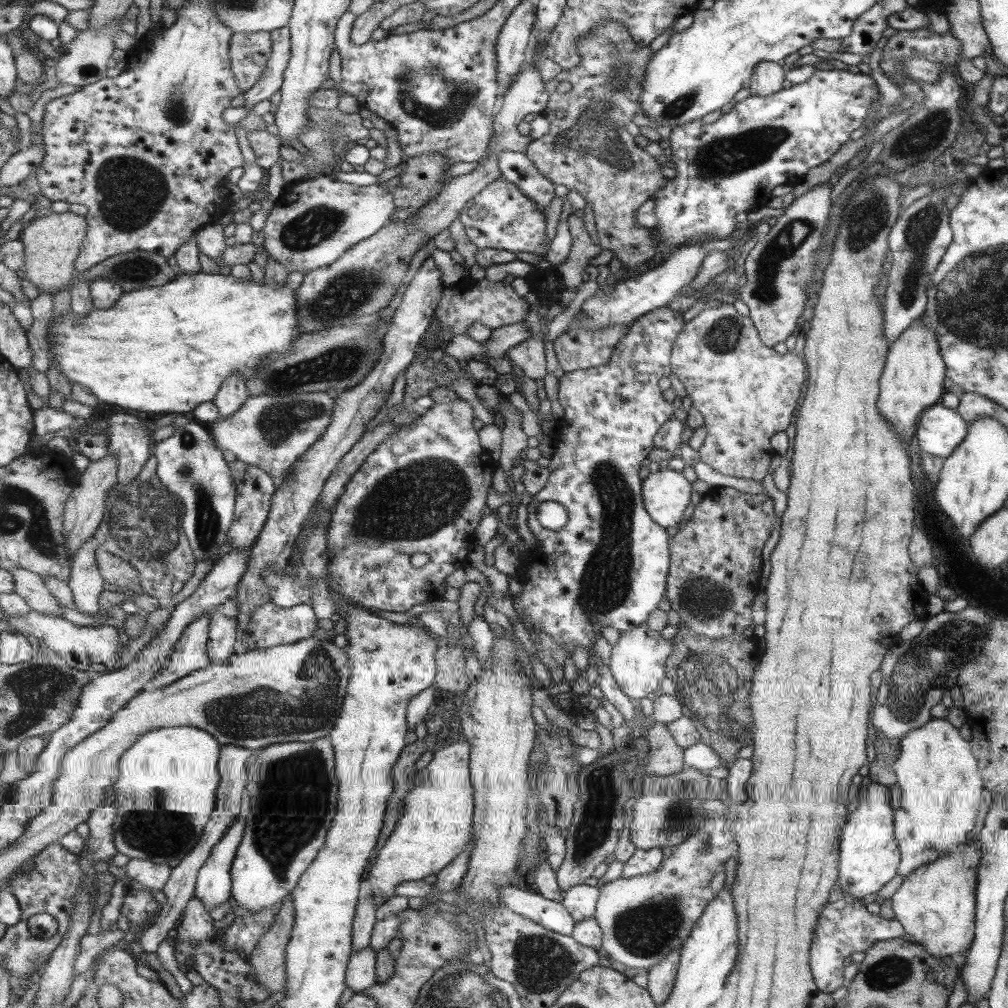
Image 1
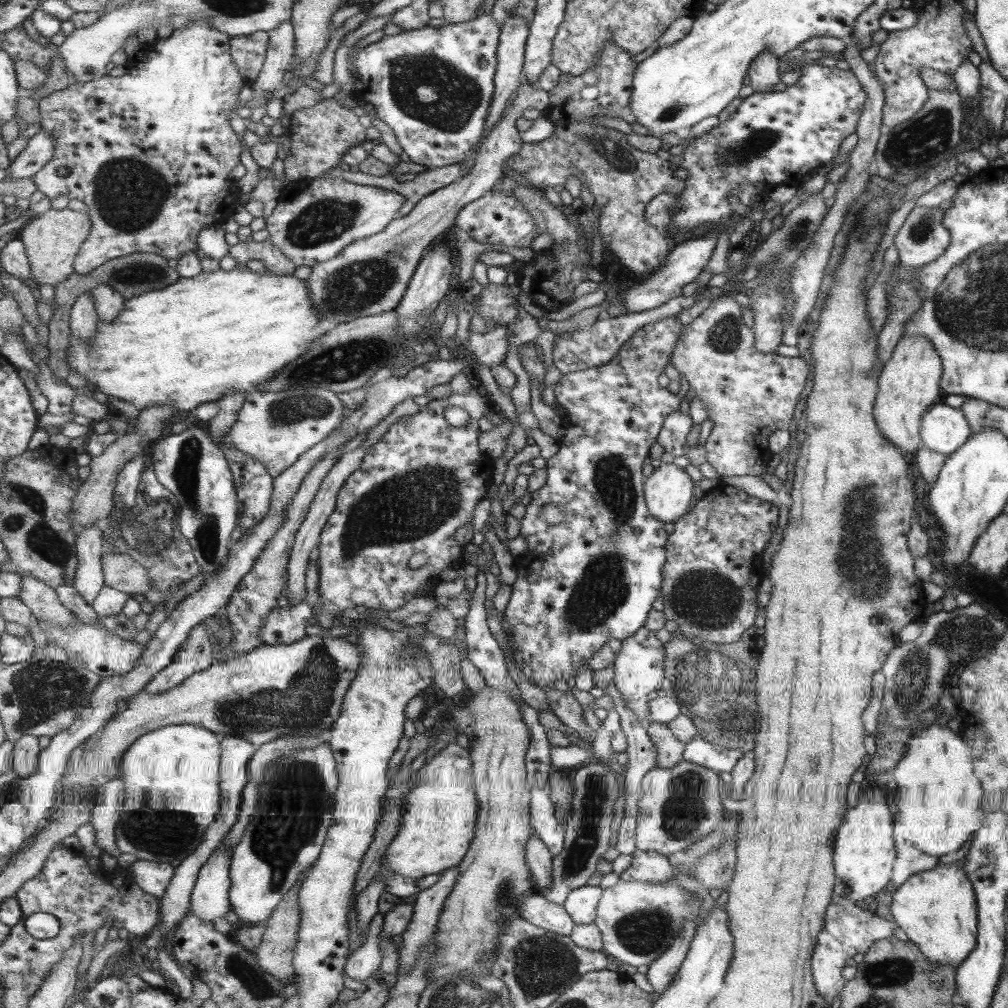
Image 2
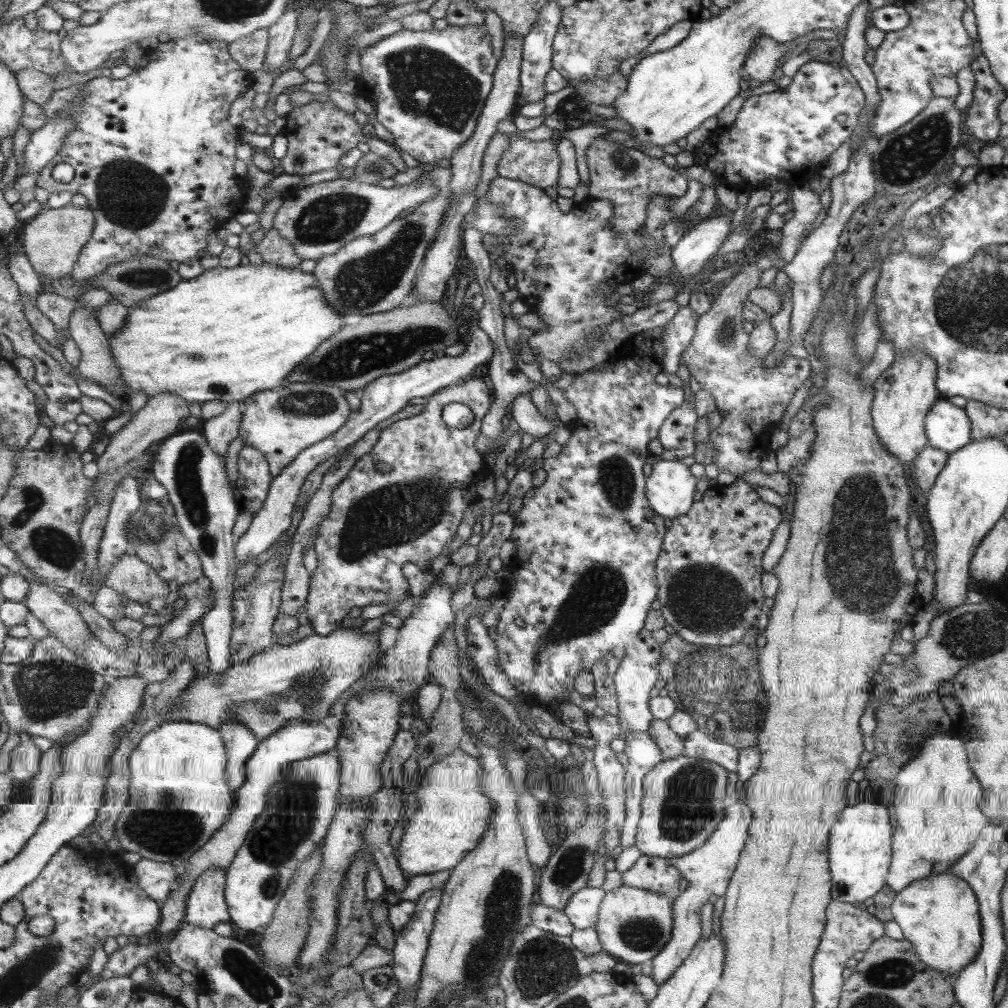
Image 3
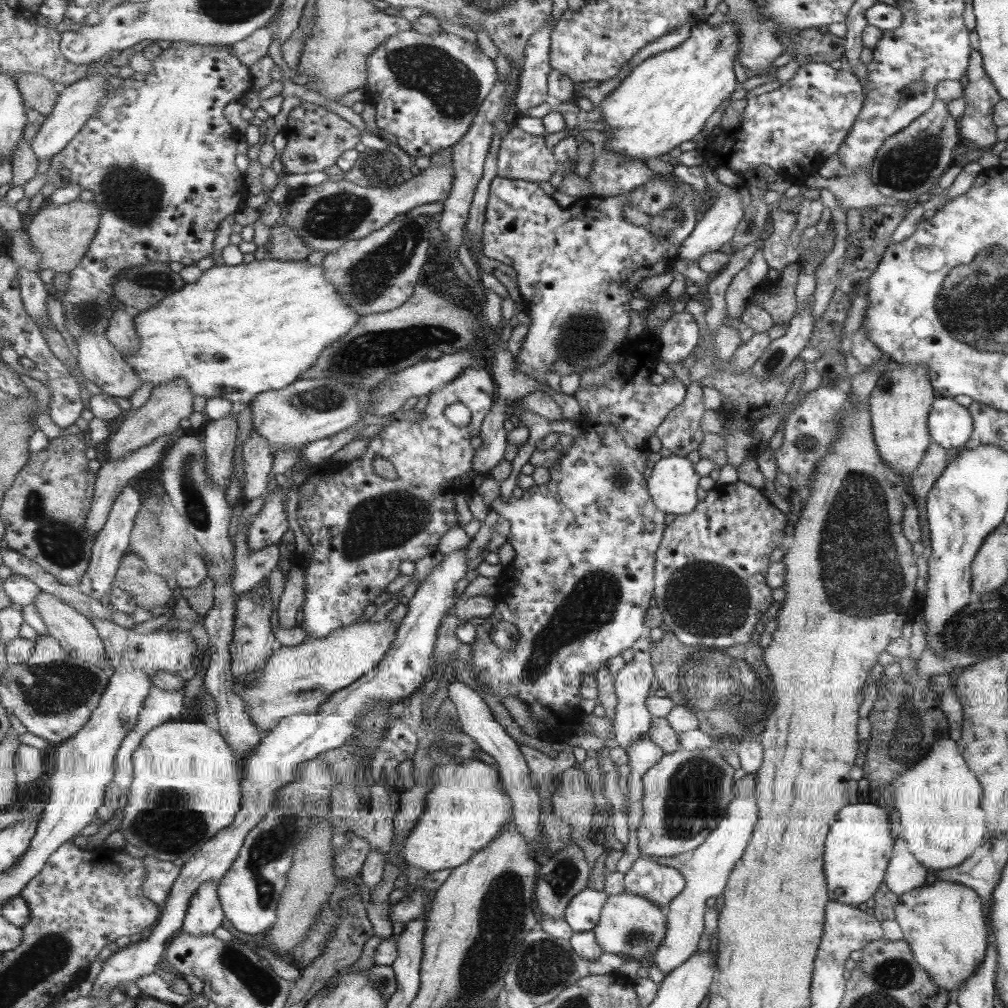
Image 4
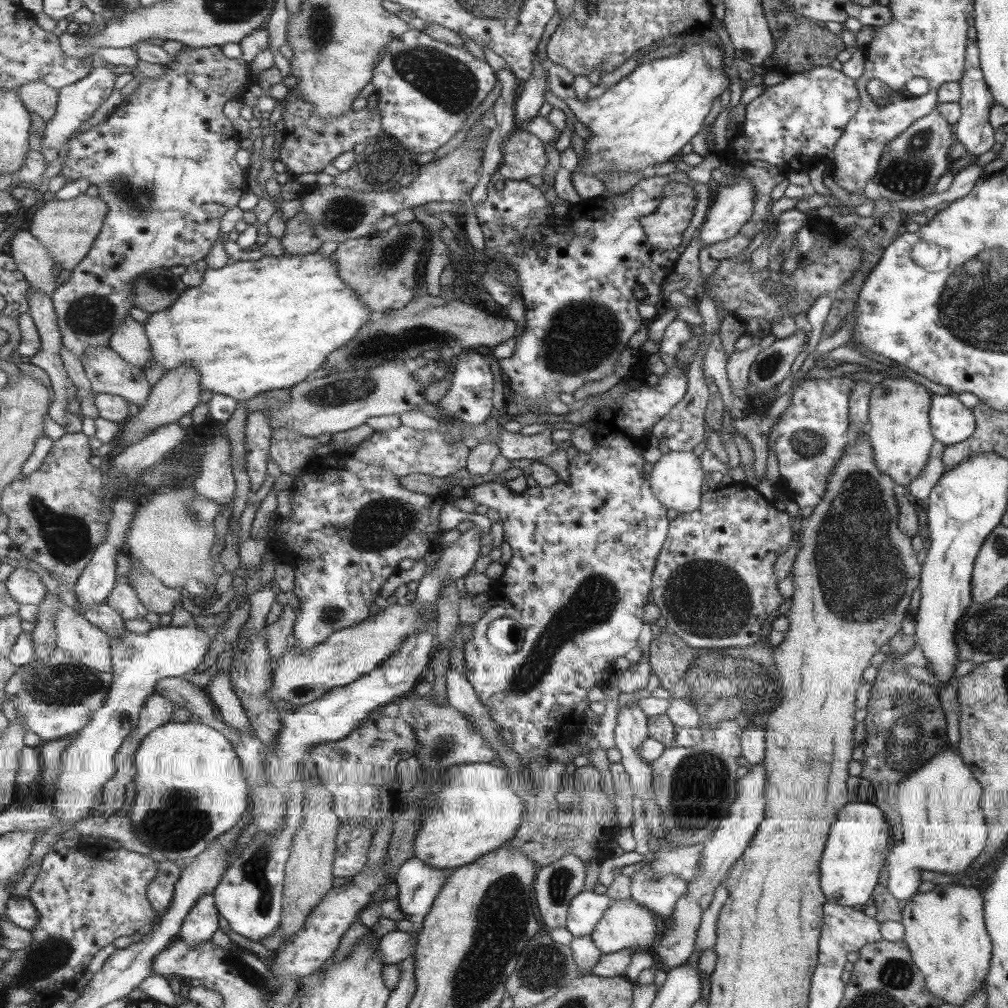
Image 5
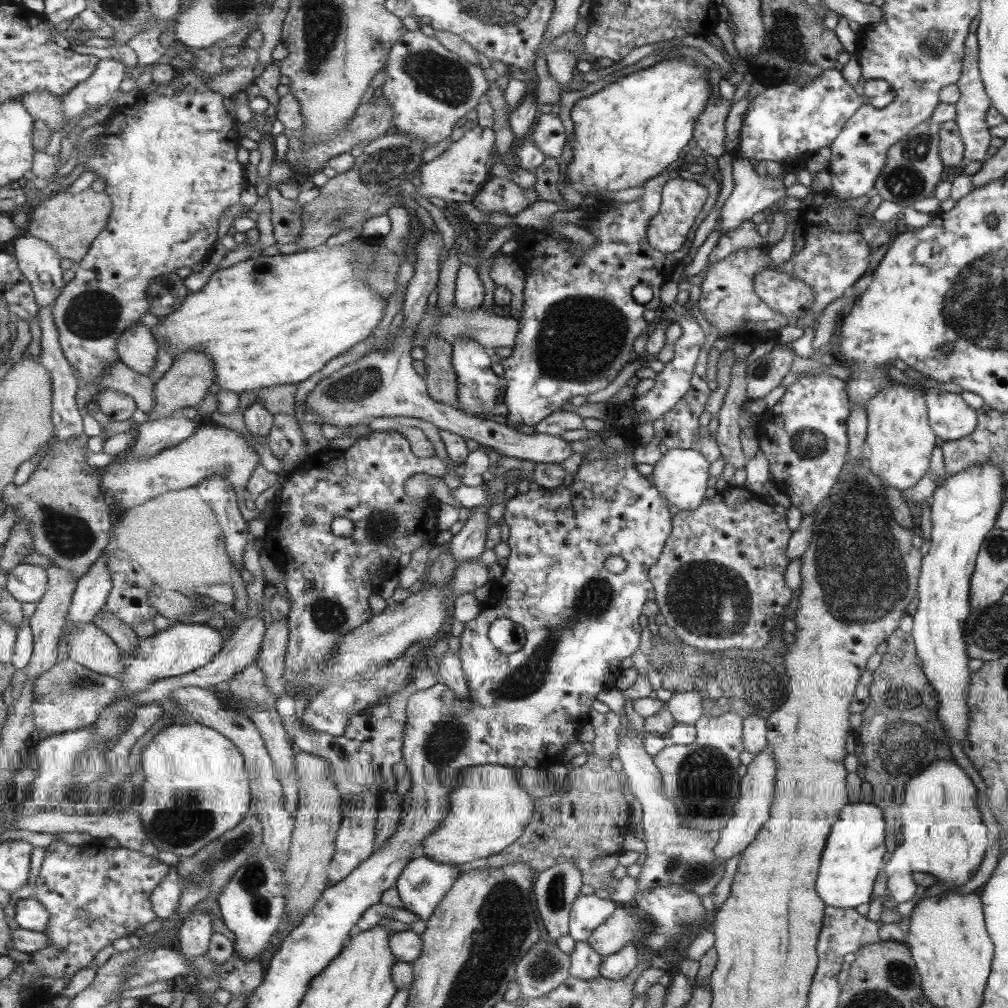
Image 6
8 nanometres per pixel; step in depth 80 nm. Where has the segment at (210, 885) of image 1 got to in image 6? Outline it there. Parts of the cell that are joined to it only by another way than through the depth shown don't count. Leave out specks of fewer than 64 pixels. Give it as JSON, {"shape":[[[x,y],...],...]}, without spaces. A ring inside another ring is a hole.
{"shape":[[[205,909],[193,912],[178,930],[181,953],[189,959],[209,953],[209,944],[211,944],[211,936],[213,936],[213,922],[206,912]]]}

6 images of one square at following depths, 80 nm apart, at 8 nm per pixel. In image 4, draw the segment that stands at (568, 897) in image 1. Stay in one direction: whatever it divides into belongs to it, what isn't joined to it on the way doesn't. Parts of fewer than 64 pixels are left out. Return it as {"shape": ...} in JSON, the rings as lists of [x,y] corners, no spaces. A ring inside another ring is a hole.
{"shape":[[[585,888],[576,894],[567,904],[564,920],[572,933],[585,933],[593,930],[597,925],[601,908],[607,901],[607,894],[603,891]]]}

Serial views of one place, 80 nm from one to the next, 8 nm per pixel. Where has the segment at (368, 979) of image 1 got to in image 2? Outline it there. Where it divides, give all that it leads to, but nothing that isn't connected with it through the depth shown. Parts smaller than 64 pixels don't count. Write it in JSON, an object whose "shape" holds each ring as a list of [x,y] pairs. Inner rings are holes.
{"shape":[[[375,916],[369,924],[366,942],[347,961],[345,972],[348,976],[365,984],[365,980],[381,968],[383,954],[380,950],[379,934],[383,929],[384,916]]]}

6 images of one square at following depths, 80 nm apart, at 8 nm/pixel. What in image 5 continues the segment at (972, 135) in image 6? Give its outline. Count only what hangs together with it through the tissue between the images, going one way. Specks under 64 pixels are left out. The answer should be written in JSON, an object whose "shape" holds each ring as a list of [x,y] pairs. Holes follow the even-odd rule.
{"shape":[[[972,41],[968,42],[967,53],[964,60],[964,74],[960,78],[960,99],[958,100],[960,116],[954,123],[955,138],[965,147],[971,156],[979,156],[990,150],[993,141],[994,128],[988,123],[989,109],[995,104],[987,85],[984,83],[978,62],[978,49]]]}

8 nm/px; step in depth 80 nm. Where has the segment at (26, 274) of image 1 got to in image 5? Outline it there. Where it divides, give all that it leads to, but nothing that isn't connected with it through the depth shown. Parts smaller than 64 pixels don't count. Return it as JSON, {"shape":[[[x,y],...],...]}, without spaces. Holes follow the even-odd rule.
{"shape":[[[79,194],[68,200],[46,197],[44,206],[32,216],[28,230],[51,251],[61,268],[73,272],[91,252],[97,235],[104,229],[110,210],[107,203],[99,196],[85,194]]]}

